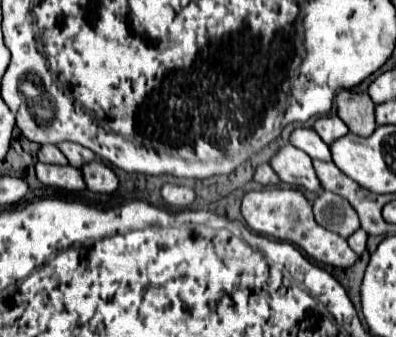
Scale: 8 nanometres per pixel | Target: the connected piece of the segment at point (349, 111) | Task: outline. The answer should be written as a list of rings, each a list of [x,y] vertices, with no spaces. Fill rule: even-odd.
[[[341,91],[337,95],[337,115],[349,125],[349,131],[361,137],[369,137],[373,129],[377,129],[375,121],[375,103],[367,93],[357,91]]]

